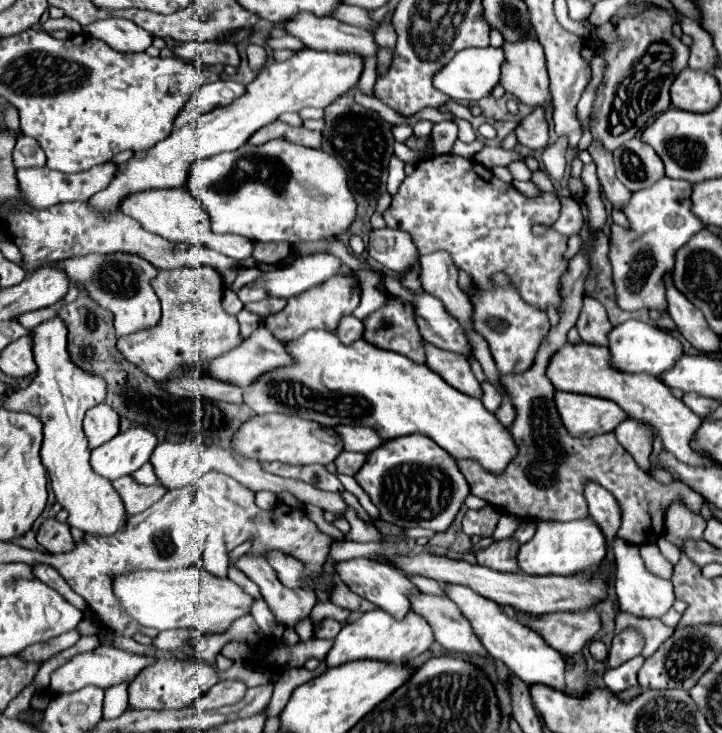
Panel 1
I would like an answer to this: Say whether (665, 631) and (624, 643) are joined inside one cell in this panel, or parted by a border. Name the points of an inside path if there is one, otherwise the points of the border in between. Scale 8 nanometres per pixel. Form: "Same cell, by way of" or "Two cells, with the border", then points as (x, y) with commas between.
Two cells, with the border (615, 635), (619, 635), (622, 631), (628, 629), (633, 629), (634, 631), (637, 631), (639, 634), (641, 634), (643, 639), (641, 655)

